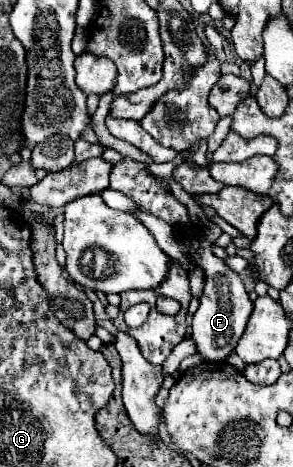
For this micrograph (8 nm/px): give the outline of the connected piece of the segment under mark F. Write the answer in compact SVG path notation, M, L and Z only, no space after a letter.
M201 239L191 247L193 247L193 249L189 249L191 257L197 261L197 265L205 273L205 291L199 299L201 301L199 309L193 315L191 337L193 337L197 351L203 359L223 361L237 347L237 343L239 343L239 339L247 327L247 321L251 317L253 303L249 299L249 293L245 291L241 277L233 269L229 269L223 259L213 255L213 247L209 241Z

